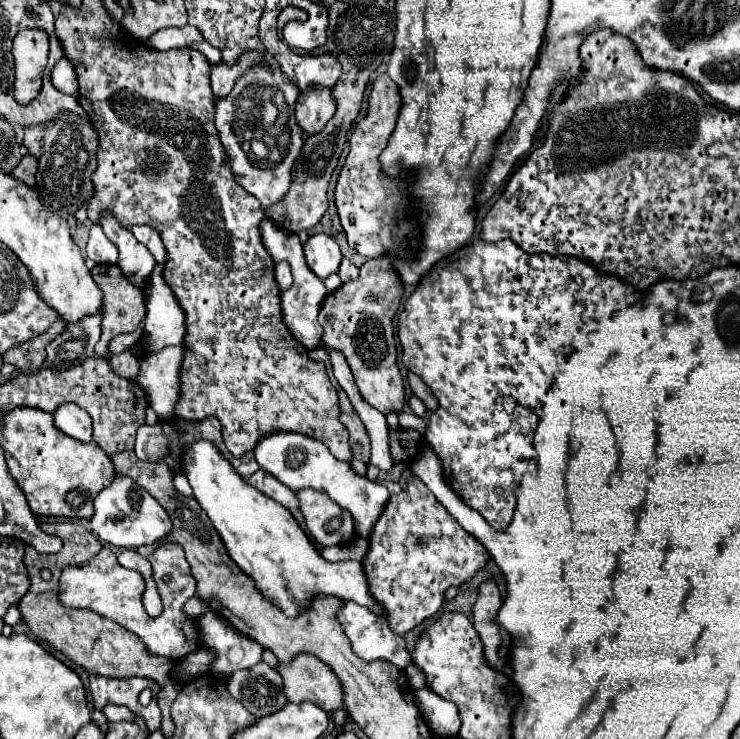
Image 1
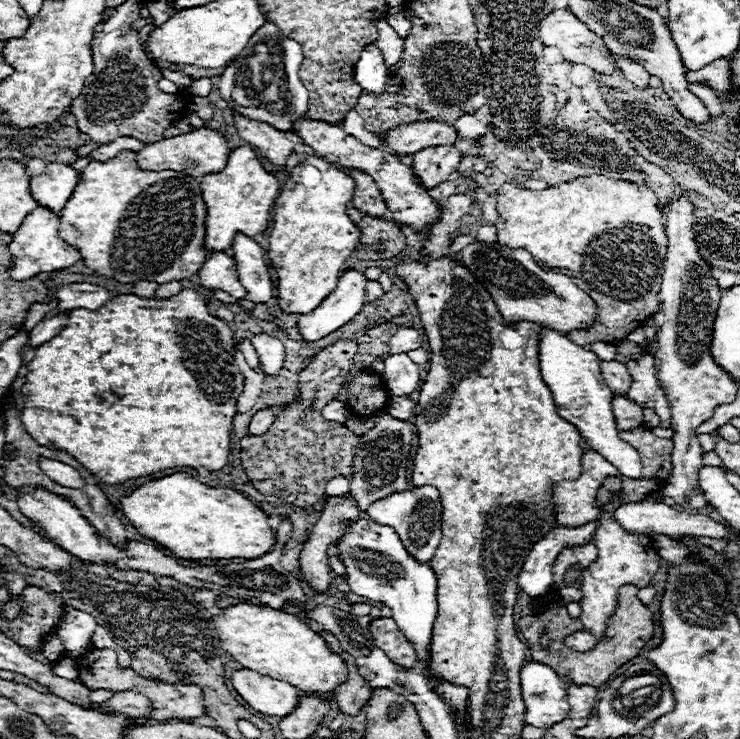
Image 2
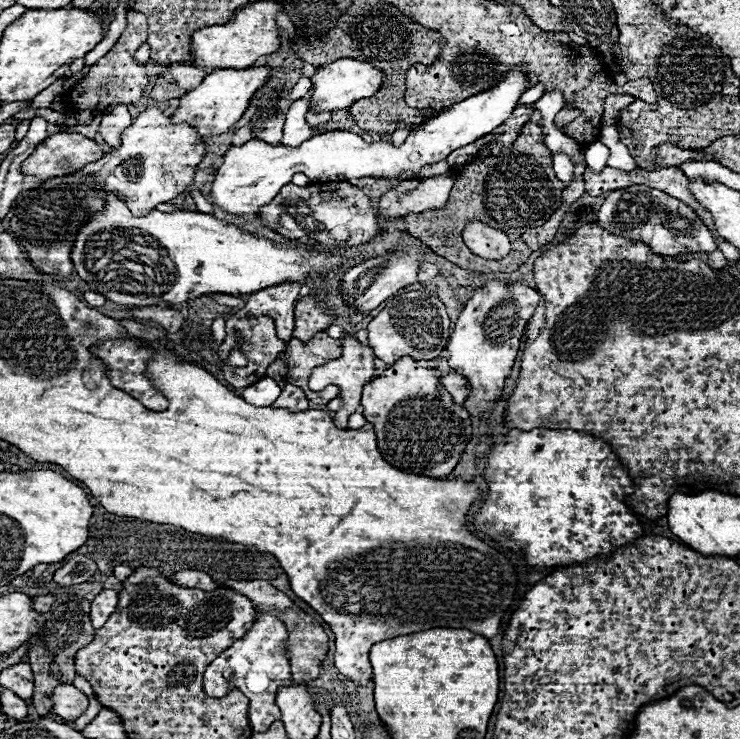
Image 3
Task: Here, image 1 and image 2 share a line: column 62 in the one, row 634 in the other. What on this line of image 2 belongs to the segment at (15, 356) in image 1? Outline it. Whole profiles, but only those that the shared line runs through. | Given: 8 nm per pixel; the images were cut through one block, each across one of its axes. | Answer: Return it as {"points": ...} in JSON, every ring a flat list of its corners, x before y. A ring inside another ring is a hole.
{"points":[[320,632,326,640,328,640,328,646,330,650,338,652,346,664,348,664,348,680,338,686,336,690,336,696,334,700,338,702,338,710,346,716,356,716,364,706,366,702,370,700,370,694,372,694,372,688,366,684,366,680,358,674,358,668,354,664,354,658,350,654,346,654,342,648,340,648,340,642,330,634,330,632]]}

